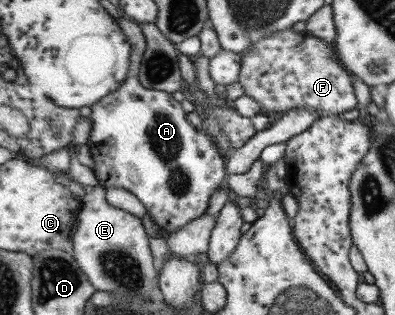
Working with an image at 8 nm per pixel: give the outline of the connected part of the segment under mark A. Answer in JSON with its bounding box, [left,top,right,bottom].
[91,16,226,237]

